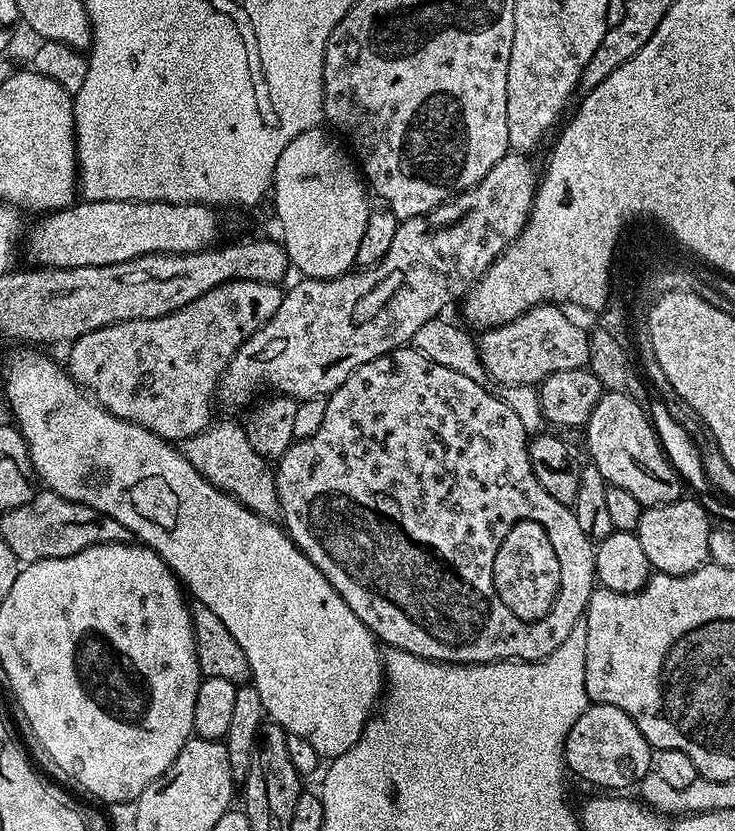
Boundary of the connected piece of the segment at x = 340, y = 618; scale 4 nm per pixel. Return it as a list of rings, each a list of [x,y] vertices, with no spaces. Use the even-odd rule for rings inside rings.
[[[32,346],[21,348],[21,352],[10,353],[8,361],[4,364],[2,396],[8,402],[10,416],[15,427],[19,428],[24,435],[24,441],[32,459],[32,469],[35,470],[39,483],[47,491],[58,494],[70,502],[85,504],[114,518],[114,522],[122,522],[122,526],[126,526],[126,530],[130,530],[139,543],[143,544],[145,548],[153,548],[165,560],[169,570],[174,573],[181,585],[191,595],[193,592],[199,603],[214,610],[214,614],[218,614],[218,618],[222,618],[226,630],[230,630],[234,642],[238,642],[238,646],[242,646],[242,654],[246,654],[246,662],[250,662],[252,671],[250,683],[256,687],[262,698],[267,719],[271,723],[279,724],[289,736],[306,738],[306,742],[310,742],[310,746],[314,746],[314,750],[320,755],[321,761],[331,762],[342,754],[346,754],[346,750],[350,750],[350,746],[354,746],[363,736],[364,727],[367,726],[373,715],[386,684],[381,645],[372,635],[372,631],[362,622],[362,618],[358,618],[358,614],[354,614],[354,610],[350,610],[350,606],[346,606],[342,594],[338,594],[338,590],[334,590],[334,586],[330,586],[330,582],[324,577],[322,570],[318,570],[318,566],[314,566],[314,562],[310,562],[310,558],[306,558],[303,550],[297,546],[279,523],[254,514],[246,506],[242,506],[236,501],[229,492],[222,492],[219,488],[214,487],[209,480],[194,470],[194,466],[190,466],[190,462],[185,459],[181,451],[176,449],[175,452],[172,449],[175,447],[169,441],[142,426],[120,420],[114,414],[110,414],[102,405],[87,395],[80,385],[75,384],[61,365],[59,368],[50,357],[43,356],[40,353],[43,351]]]

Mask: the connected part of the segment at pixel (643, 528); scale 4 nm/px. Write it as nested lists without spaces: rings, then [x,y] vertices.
[[[681,498],[669,504],[645,507],[640,513],[638,535],[642,550],[646,550],[646,558],[650,558],[656,572],[685,576],[709,563],[708,547],[713,527],[707,510],[698,501]]]

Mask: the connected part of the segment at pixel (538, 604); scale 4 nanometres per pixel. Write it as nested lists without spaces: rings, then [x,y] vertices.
[[[528,518],[506,540],[496,558],[496,584],[504,602],[522,618],[538,620],[558,608],[564,592],[562,560],[544,522]]]

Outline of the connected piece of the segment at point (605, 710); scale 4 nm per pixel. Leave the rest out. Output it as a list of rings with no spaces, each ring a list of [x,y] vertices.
[[[589,703],[588,709],[574,722],[570,734],[564,743],[564,762],[569,773],[572,772],[580,780],[588,784],[597,784],[600,790],[628,790],[628,787],[639,785],[640,781],[652,771],[654,749],[646,742],[642,730],[634,722],[626,710],[618,710],[618,706]]]

